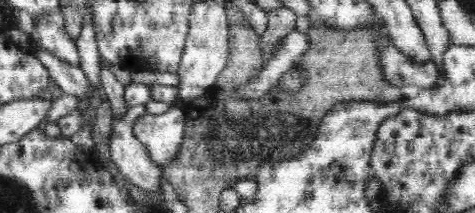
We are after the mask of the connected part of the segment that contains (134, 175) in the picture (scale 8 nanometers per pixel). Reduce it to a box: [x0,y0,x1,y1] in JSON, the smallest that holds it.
[109,104,163,197]

